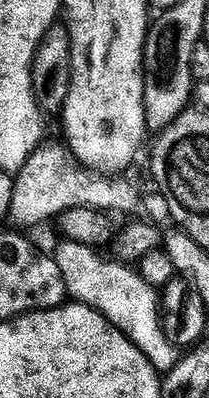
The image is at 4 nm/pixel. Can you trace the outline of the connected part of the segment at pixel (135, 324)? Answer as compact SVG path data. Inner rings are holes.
M70 243L61 245L57 260L67 284L68 294L78 304L96 309L150 359L160 374L168 374L180 361L181 353L166 335L161 297L157 289L147 283L132 266L119 264L112 259L102 261L94 248Z

